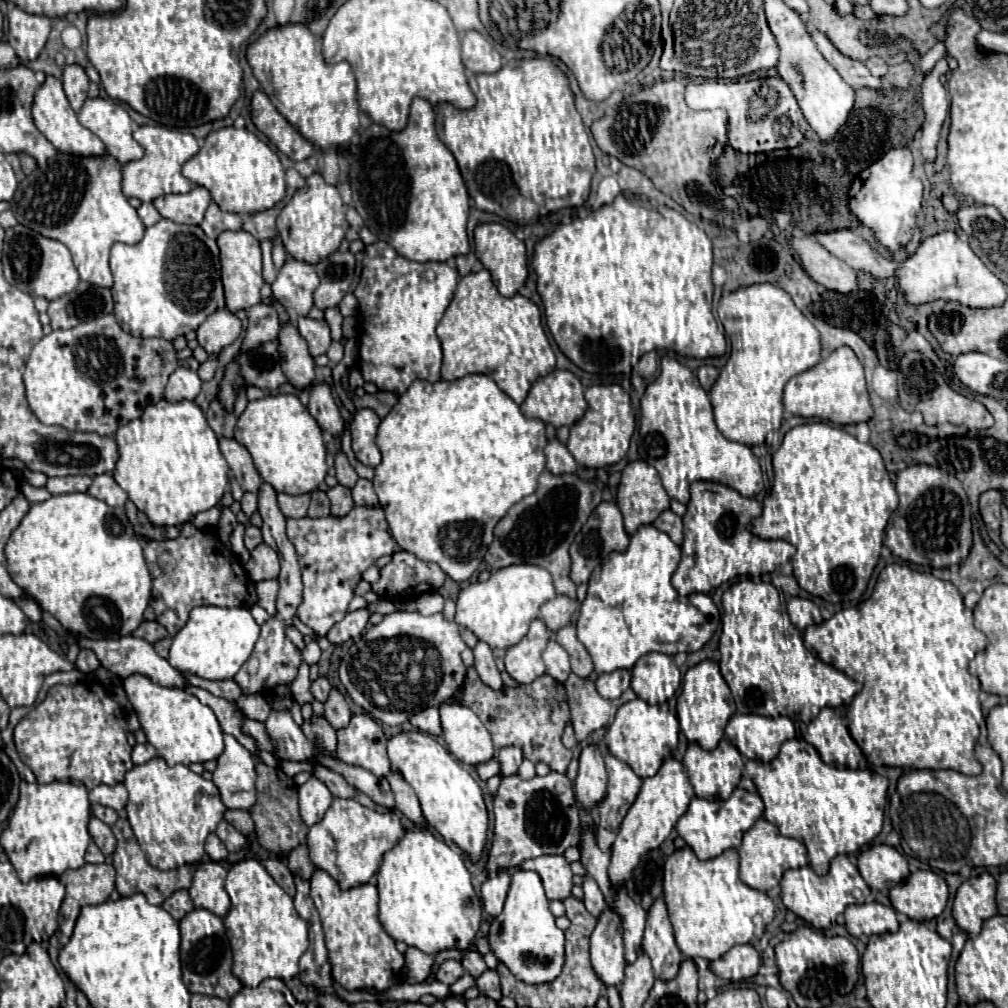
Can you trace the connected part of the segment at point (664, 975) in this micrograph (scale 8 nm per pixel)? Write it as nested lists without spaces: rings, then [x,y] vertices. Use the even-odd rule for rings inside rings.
[[[656,900],[654,906],[650,908],[648,920],[646,920],[646,930],[644,930],[644,942],[642,950],[646,956],[652,960],[654,974],[660,980],[672,980],[676,978],[684,958],[674,942],[672,934],[672,924],[666,914],[664,900]]]

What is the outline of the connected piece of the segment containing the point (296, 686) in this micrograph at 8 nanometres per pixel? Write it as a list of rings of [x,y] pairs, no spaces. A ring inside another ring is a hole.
[[[302,664],[302,666],[300,666],[300,672],[298,672],[296,680],[294,680],[294,684],[290,686],[292,698],[294,698],[300,706],[304,706],[304,704],[312,704],[312,702],[314,702],[314,696],[312,696],[312,692],[310,692],[308,670],[310,670],[310,668],[308,668],[306,664]]]

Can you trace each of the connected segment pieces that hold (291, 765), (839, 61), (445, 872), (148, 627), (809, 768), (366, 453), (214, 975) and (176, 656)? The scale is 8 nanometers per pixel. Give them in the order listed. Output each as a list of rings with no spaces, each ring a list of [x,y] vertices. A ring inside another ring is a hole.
[[[279,760],[281,770],[288,776],[288,778],[294,778],[296,774],[300,772],[312,771],[312,762],[306,762],[306,764],[296,764],[296,762]]]
[[[810,30],[810,34],[812,34],[814,42],[818,44],[822,56],[836,68],[836,72],[838,72],[854,90],[856,90],[856,88],[876,88],[876,90],[884,88],[884,84],[882,84],[880,78],[872,76],[862,62],[850,60],[850,58],[846,58],[844,54],[840,54],[840,52],[830,44],[830,40],[828,40],[822,32]]]
[[[408,830],[404,838],[398,842],[398,846],[394,846],[390,852],[384,854],[384,860],[376,874],[376,882],[380,894],[378,916],[390,938],[398,942],[406,942],[408,946],[414,946],[424,954],[438,954],[442,950],[456,948],[462,952],[464,970],[470,972],[474,978],[478,978],[486,970],[486,962],[482,954],[478,950],[470,950],[480,928],[482,902],[472,886],[470,872],[464,866],[462,856],[456,854],[452,848],[448,848],[442,838],[438,838],[434,832],[428,830]]]
[[[142,622],[132,634],[142,638],[142,640],[146,640],[146,642],[150,642],[150,644],[154,644],[154,642],[158,642],[158,640],[168,636],[166,628],[162,628],[158,622]]]
[[[804,740],[784,742],[780,748],[780,754],[768,764],[758,764],[758,762],[748,760],[744,774],[750,776],[758,788],[758,794],[766,806],[764,818],[770,824],[778,826],[782,836],[802,840],[802,844],[808,850],[810,866],[818,876],[826,876],[830,862],[836,856],[840,856],[840,854],[848,856],[848,854],[860,852],[882,830],[888,778],[876,774],[874,770],[840,770],[834,766],[828,766],[820,760],[816,748]]]
[[[360,410],[352,422],[352,450],[354,456],[370,468],[376,468],[382,462],[380,450],[376,446],[376,432],[378,432],[380,418],[372,410]]]
[[[194,908],[190,914],[186,914],[180,920],[180,934],[182,934],[182,944],[180,944],[180,956],[182,956],[182,976],[184,984],[190,994],[204,994],[204,996],[216,996],[222,1000],[230,1000],[236,996],[242,988],[240,980],[232,974],[232,952],[228,938],[224,934],[224,924],[222,918],[202,910]]]
[[[198,606],[190,612],[186,626],[172,638],[168,662],[180,670],[206,680],[230,680],[252,654],[260,636],[260,626],[248,608]]]

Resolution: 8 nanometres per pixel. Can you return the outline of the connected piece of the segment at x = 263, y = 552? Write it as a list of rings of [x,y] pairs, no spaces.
[[[258,544],[250,552],[250,560],[246,562],[246,572],[248,572],[250,580],[254,580],[254,582],[276,578],[280,572],[278,554],[268,544]]]

